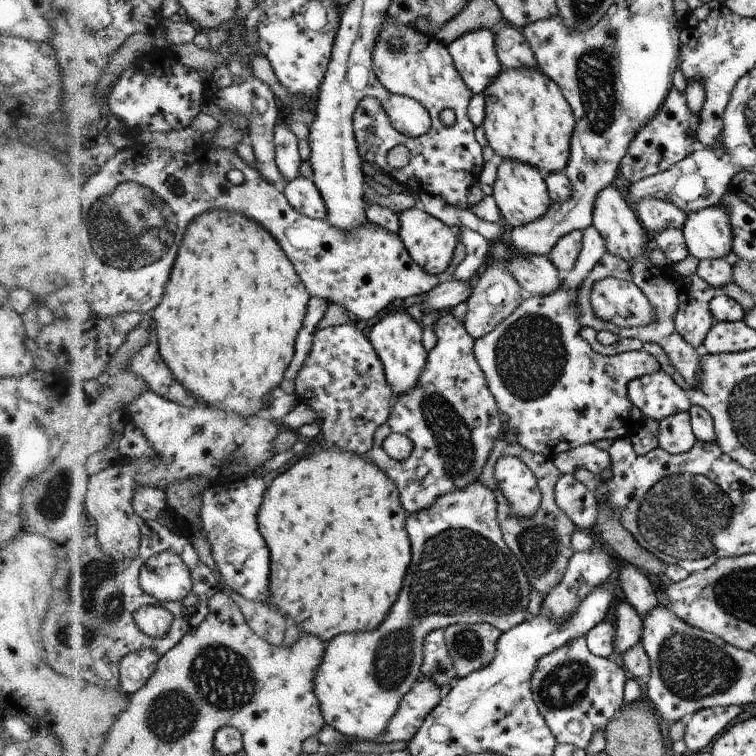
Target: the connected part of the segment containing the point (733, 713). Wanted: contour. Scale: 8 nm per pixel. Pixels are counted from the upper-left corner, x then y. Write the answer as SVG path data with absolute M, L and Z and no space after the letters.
M742 705L718 706L695 712L683 733L689 753L700 753L722 730L726 730L744 710Z

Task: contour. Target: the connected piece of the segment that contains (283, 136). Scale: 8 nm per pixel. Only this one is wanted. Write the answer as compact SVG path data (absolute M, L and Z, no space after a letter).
M278 122L275 130L277 144L277 162L288 181L296 180L302 176L302 156L300 150L300 137L292 130L291 125Z

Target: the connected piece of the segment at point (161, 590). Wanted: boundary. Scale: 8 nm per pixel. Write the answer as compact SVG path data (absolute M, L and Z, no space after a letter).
M176 551L162 552L158 556L153 556L146 567L143 568L141 580L143 586L152 596L160 599L164 604L182 602L187 598L182 598L182 592L188 592L188 580L182 578L182 570L186 568L186 562Z

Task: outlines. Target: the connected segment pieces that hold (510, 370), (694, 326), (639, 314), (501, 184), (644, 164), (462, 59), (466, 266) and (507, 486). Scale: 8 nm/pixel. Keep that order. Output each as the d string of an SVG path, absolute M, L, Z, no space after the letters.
M594 225L583 232L583 250L574 270L562 277L562 285L550 296L528 298L519 304L507 319L482 339L475 340L475 357L487 377L488 388L495 395L505 428L516 434L516 441L534 453L554 458L562 452L584 444L611 443L632 437L644 428L644 414L630 399L630 383L635 379L654 374L661 369L660 363L643 348L629 350L612 356L597 353L580 336L582 324L576 308L578 289L587 279L592 268L598 266L607 252L607 243Z
M698 273L684 277L679 286L680 296L673 323L675 329L695 347L703 346L704 338L716 320L710 312L709 302L718 294Z
M614 277L592 284L590 304L594 316L622 328L657 322L654 308L642 290L632 282Z
M502 158L496 170L496 182L492 185L493 197L509 229L524 226L546 215L551 207L551 195L546 177L541 170L518 160Z
M673 86L660 112L652 118L650 123L643 126L639 134L635 136L634 142L627 148L622 166L619 167L620 172L629 182L638 183L642 179L674 167L675 164L690 156L699 146L697 133L702 122L703 118L700 117L700 113L692 112L687 104L685 92L680 92Z
M480 28L467 32L447 45L455 67L472 94L482 94L504 70L495 47L495 30Z
M457 227L457 230L460 232L460 240L466 248L466 256L456 266L452 278L466 282L466 280L476 279L486 267L491 252L491 241L470 228Z
M505 456L496 463L495 479L502 494L507 496L508 504L511 504L512 514L518 520L536 516L542 495L529 466L520 458Z

